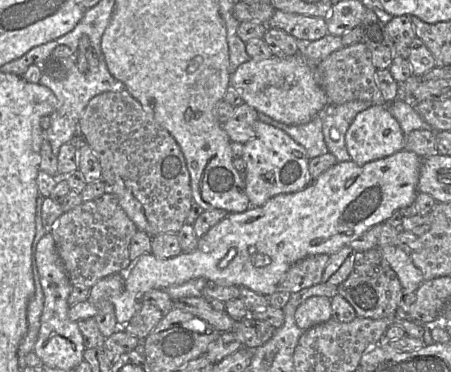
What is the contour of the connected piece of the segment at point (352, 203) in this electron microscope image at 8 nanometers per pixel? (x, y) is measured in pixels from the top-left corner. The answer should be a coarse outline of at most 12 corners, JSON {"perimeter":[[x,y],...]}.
{"perimeter":[[422,157],[337,162],[229,213],[193,252],[152,253],[112,297],[200,277],[270,296],[417,196]]}

